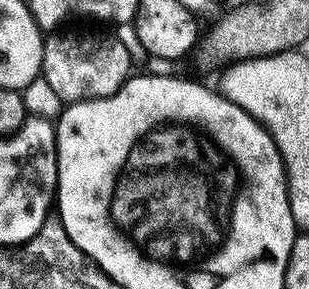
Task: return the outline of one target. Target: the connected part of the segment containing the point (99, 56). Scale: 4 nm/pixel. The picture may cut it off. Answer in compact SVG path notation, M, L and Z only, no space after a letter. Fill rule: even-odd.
M52 31L44 37L44 54L42 55L42 75L55 93L66 103L91 101L98 97L112 97L124 86L130 76L128 68L132 65L132 57L128 49L116 37L108 33L60 33Z

